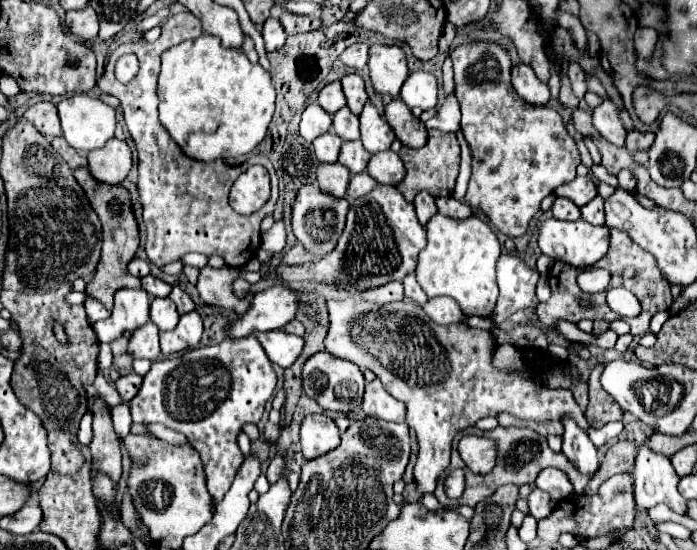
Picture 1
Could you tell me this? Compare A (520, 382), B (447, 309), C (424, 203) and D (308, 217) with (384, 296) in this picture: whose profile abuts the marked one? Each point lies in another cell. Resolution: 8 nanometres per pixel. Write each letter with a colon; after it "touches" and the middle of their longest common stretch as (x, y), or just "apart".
A: touches (380, 303)
B: apart
C: apart
D: apart

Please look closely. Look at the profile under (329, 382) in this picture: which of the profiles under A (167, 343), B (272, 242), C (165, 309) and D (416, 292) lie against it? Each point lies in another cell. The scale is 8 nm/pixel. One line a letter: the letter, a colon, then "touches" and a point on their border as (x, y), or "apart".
A: apart
B: apart
C: apart
D: apart

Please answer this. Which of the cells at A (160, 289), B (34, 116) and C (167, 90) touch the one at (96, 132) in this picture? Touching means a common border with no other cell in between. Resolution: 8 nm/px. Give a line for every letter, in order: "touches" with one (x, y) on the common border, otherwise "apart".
A: apart
B: touches (59, 121)
C: apart

